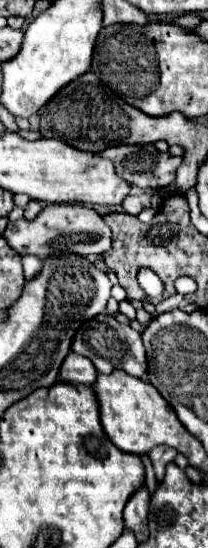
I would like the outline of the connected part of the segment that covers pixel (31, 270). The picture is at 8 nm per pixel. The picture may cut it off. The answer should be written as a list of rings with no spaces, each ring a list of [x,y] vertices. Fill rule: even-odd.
[[[22,255],[20,259],[22,259],[22,267],[24,267],[24,275],[26,275],[26,279],[32,279],[32,277],[40,271],[42,261],[36,259],[34,255]]]

